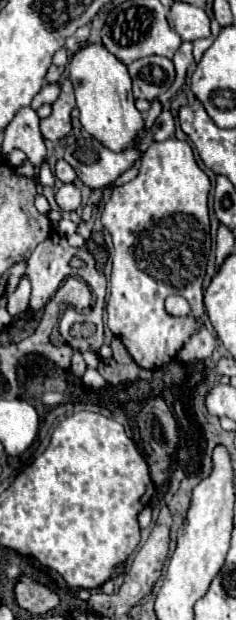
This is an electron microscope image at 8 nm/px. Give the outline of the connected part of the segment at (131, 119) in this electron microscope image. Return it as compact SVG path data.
M86 43L70 55L70 81L74 83L76 107L82 127L112 151L126 151L144 129L142 113L134 105L132 83L124 63L116 59L102 43Z

